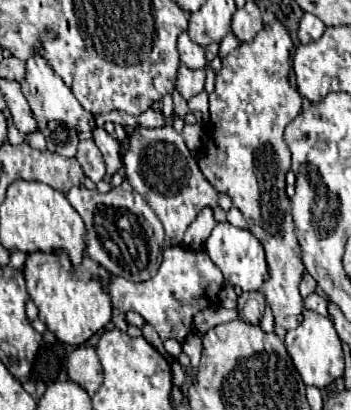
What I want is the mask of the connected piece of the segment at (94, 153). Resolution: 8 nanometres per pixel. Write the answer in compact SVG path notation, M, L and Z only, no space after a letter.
M83 143L83 145L79 147L77 161L79 161L83 173L85 173L93 183L99 183L99 181L105 177L105 161L103 161L99 149L95 147L95 143Z

